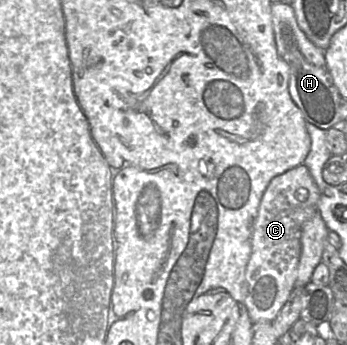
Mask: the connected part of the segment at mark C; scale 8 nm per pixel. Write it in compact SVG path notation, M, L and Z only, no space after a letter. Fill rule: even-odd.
M304 164L275 176L268 184L254 222L252 252L245 272L245 306L252 324L273 322L294 289L302 227L318 211L319 198L320 190Z

